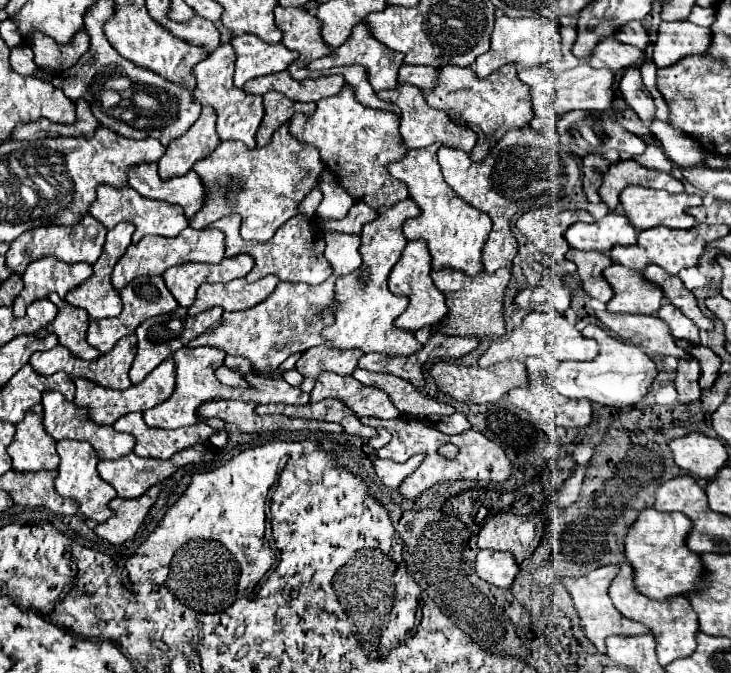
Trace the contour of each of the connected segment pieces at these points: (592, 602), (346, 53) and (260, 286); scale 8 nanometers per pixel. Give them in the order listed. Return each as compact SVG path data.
M606 565L606 567L600 567L584 577L578 577L578 579L564 579L566 583L566 589L568 593L572 595L574 599L574 605L576 605L576 611L582 619L582 627L584 627L584 633L586 637L596 645L596 649L600 653L606 653L606 637L610 635L642 635L642 633L648 633L648 627L646 625L640 625L636 621L630 621L626 619L610 601L608 597L608 587L612 585L614 577L618 575L618 565Z
M362 21L354 27L350 39L346 39L346 43L342 43L338 49L334 49L330 55L314 59L308 67L310 69L330 69L330 67L340 67L340 65L362 65L368 69L368 77L370 77L370 85L374 87L374 91L382 91L382 89L394 89L396 81L398 81L398 69L404 61L402 53L396 53L392 49L388 49L384 43L380 43L368 29L368 25Z
M266 275L254 283L248 283L246 279L234 279L230 283L200 285L194 303L188 307L188 313L198 315L214 305L220 305L224 311L250 309L262 303L276 289L278 281L280 279L276 279L274 275Z

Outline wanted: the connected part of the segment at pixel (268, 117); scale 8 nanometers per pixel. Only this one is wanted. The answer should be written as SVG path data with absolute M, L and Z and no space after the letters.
M270 91L264 95L264 119L258 127L258 133L256 133L256 143L258 147L266 145L272 137L272 133L286 121L290 121L290 117L294 113L306 113L306 115L312 115L316 105L314 103L300 103L300 101L292 101L290 97L286 95L280 95L278 91Z

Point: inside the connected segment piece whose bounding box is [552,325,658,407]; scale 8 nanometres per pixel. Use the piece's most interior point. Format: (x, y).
(620, 376)

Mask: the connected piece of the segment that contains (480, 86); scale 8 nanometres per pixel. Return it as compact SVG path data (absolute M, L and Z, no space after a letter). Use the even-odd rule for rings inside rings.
M510 63L506 67L500 67L486 79L478 79L470 67L458 67L458 65L446 65L436 71L438 71L438 81L436 87L426 95L426 101L430 103L430 107L444 109L446 113L450 113L454 121L478 133L478 143L470 153L474 161L484 159L488 151L494 147L494 143L506 131L526 127L534 117L528 87L518 79L516 64Z

